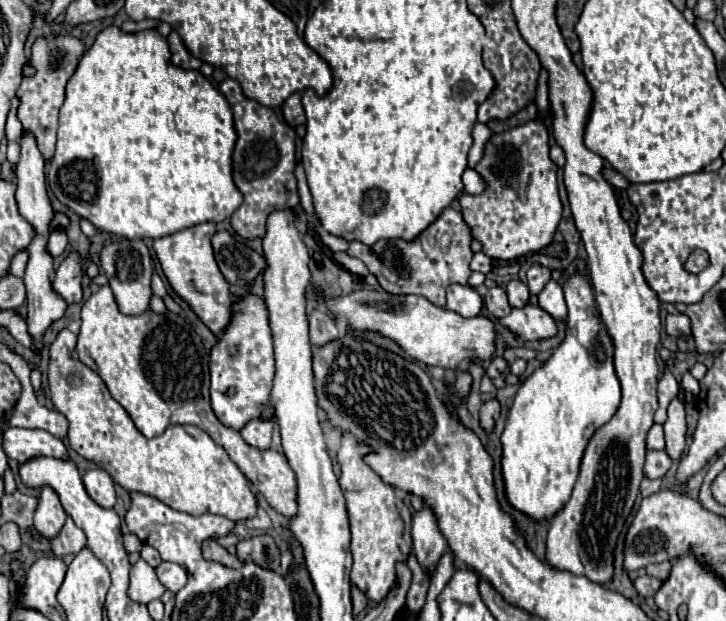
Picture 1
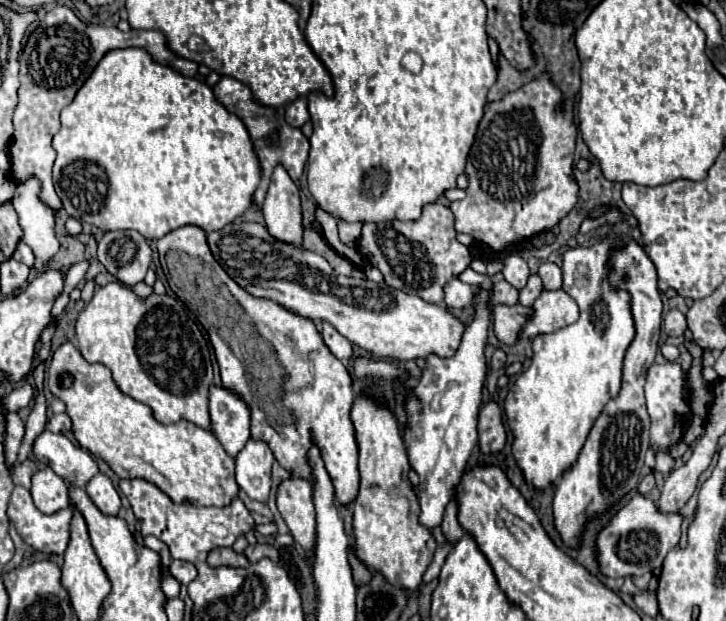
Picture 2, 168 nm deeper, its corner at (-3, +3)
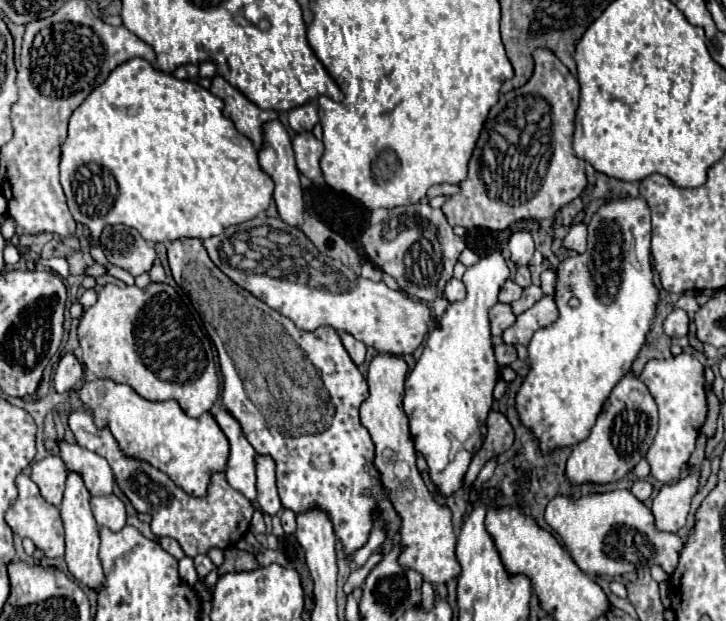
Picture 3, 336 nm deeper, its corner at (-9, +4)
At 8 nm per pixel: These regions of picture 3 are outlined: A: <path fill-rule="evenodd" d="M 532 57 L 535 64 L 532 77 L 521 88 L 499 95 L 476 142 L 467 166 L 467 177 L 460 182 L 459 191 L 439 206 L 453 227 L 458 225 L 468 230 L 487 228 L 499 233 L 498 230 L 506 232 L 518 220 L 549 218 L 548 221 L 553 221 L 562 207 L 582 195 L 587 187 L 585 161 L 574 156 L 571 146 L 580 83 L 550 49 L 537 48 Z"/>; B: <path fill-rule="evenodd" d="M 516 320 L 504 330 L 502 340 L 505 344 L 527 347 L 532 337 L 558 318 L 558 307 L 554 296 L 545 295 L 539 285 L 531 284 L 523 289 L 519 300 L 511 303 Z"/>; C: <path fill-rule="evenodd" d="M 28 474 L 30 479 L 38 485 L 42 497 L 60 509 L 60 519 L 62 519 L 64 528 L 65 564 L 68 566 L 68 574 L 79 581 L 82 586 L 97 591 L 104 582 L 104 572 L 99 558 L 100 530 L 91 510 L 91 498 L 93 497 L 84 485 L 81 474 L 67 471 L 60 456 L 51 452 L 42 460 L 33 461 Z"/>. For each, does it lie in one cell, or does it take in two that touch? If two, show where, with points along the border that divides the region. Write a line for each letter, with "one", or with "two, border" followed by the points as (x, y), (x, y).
A: one
B: two, border (544, 295), (526, 310), (516, 315)
C: two, border (67, 471), (64, 489), (59, 506)

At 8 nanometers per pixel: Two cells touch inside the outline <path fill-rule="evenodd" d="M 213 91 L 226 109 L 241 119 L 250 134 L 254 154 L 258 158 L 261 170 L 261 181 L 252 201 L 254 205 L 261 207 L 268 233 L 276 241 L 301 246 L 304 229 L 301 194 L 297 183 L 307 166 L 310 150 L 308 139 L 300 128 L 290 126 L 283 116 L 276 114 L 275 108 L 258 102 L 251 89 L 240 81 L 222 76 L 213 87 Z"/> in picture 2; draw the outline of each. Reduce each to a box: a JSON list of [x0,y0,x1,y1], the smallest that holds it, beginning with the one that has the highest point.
[[213,76,310,208],[262,166,303,246]]

